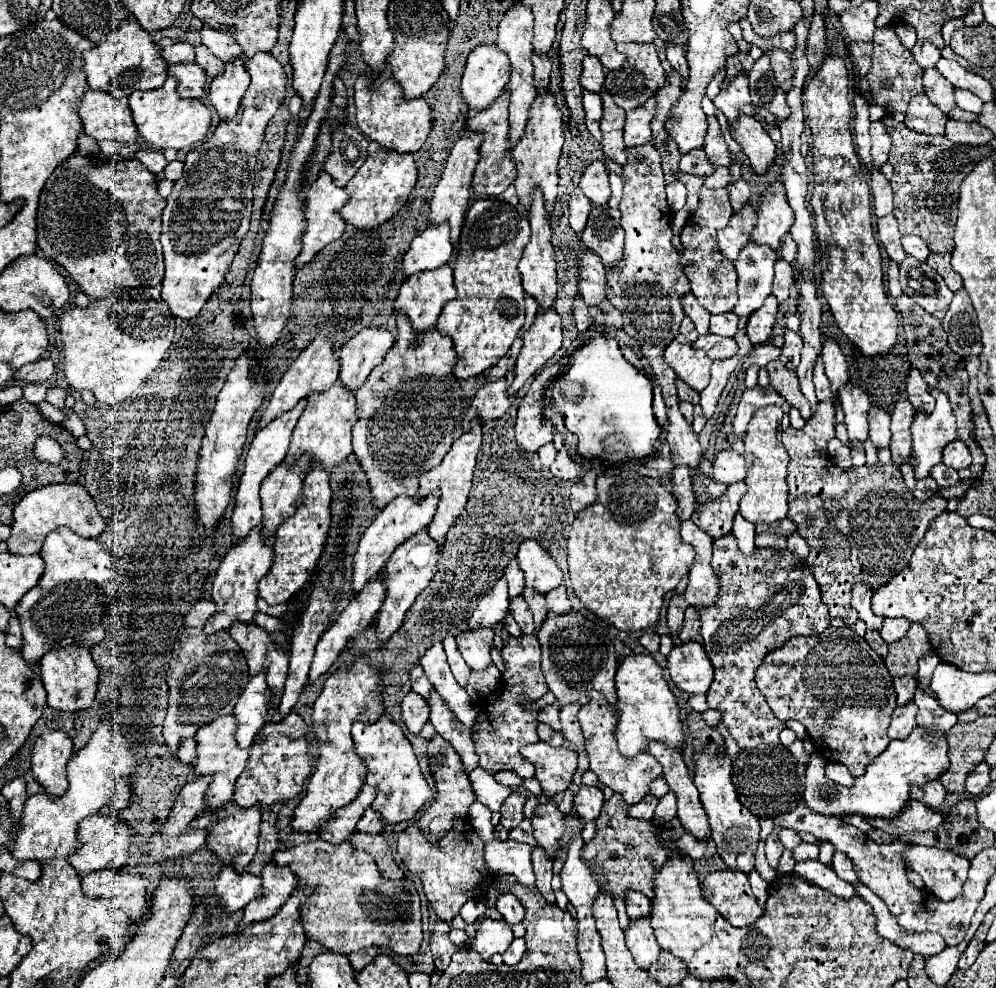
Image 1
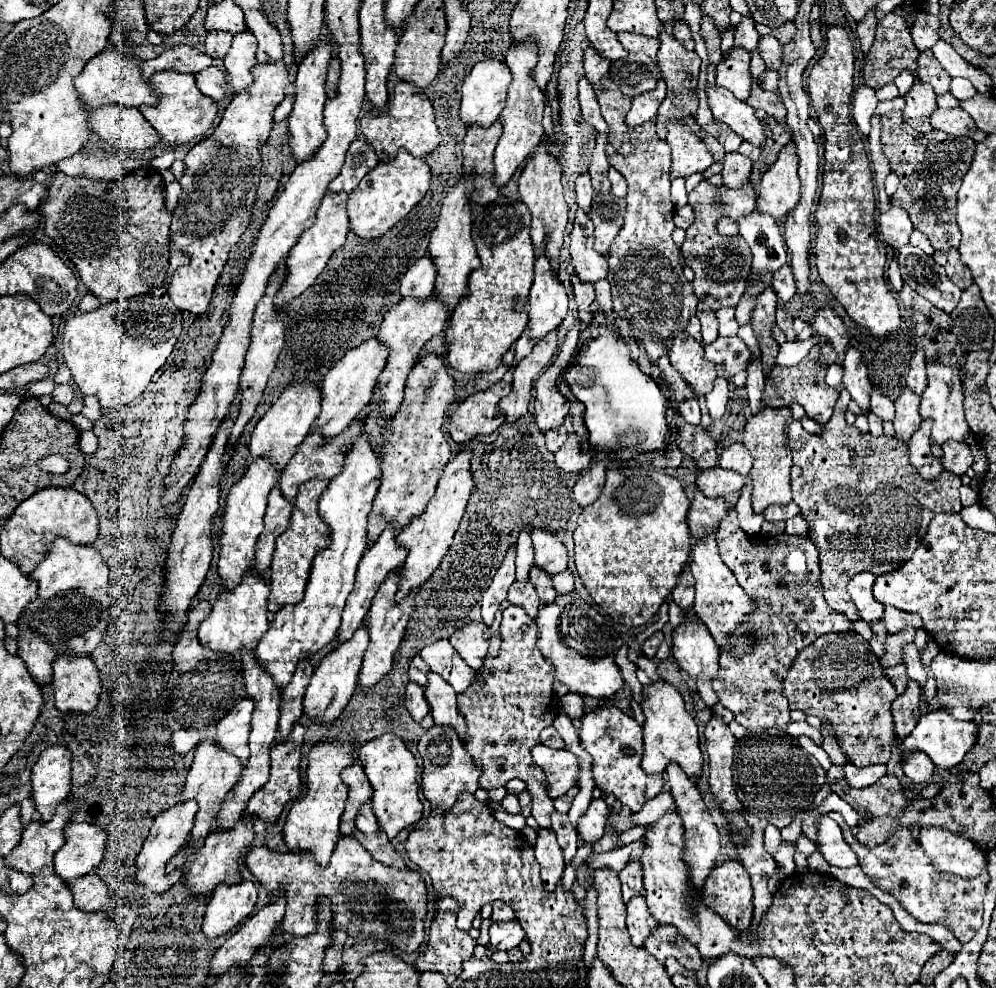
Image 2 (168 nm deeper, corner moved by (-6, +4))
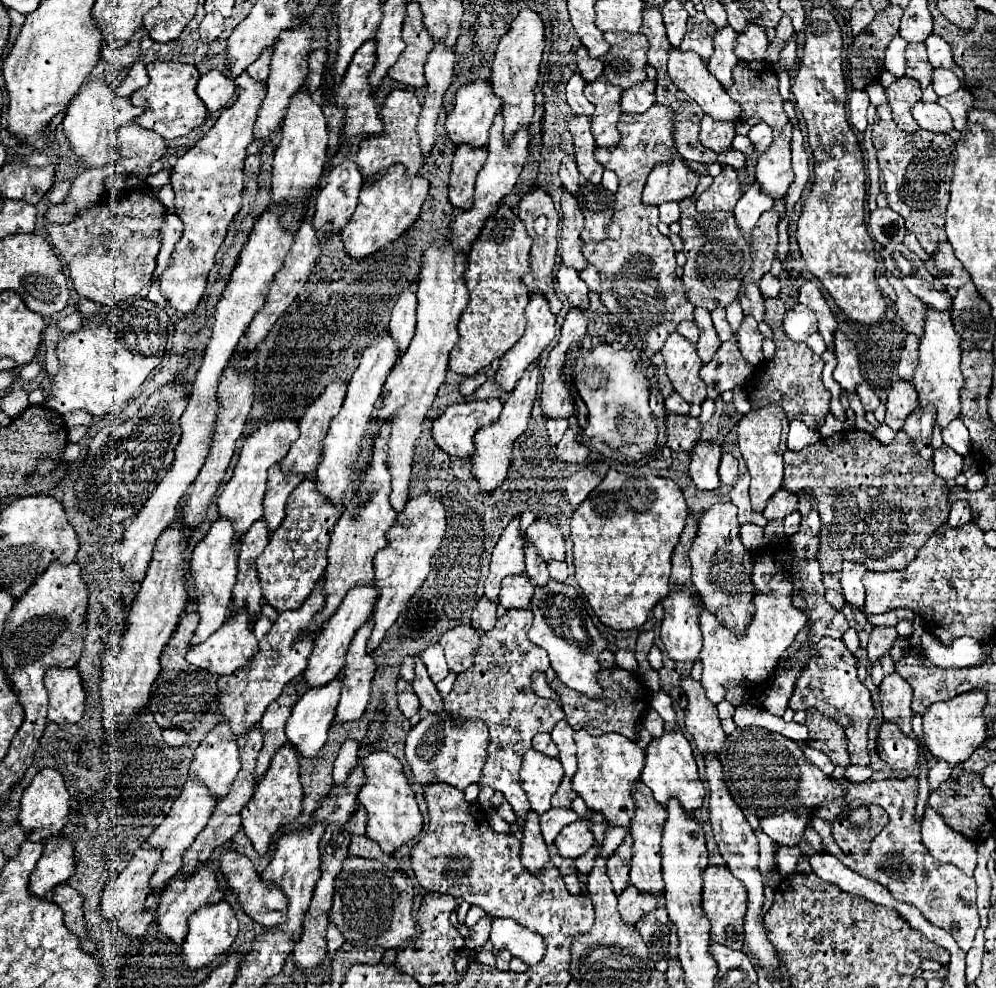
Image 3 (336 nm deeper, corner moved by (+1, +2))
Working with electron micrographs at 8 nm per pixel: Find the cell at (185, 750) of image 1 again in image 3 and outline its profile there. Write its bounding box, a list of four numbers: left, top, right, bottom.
[163,730,187,748]

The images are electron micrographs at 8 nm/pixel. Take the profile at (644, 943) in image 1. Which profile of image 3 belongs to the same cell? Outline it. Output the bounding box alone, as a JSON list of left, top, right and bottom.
[619,886,657,926]

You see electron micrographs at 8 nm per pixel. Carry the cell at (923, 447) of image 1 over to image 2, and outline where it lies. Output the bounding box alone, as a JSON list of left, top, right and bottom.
[920,358,970,444]

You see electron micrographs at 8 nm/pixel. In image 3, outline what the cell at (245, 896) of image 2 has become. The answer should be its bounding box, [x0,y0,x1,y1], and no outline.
[183,900,239,970]

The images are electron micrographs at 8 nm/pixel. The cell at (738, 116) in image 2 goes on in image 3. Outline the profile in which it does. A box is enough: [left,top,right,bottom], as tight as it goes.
[667,48,741,122]

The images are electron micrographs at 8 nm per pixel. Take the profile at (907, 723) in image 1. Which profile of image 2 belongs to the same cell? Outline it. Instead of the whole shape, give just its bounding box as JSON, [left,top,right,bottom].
[892,680,920,740]

